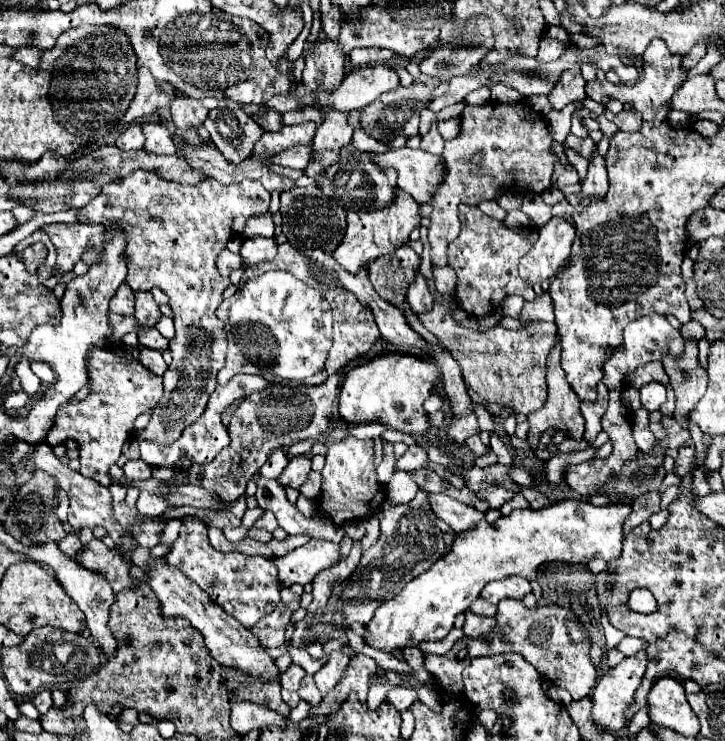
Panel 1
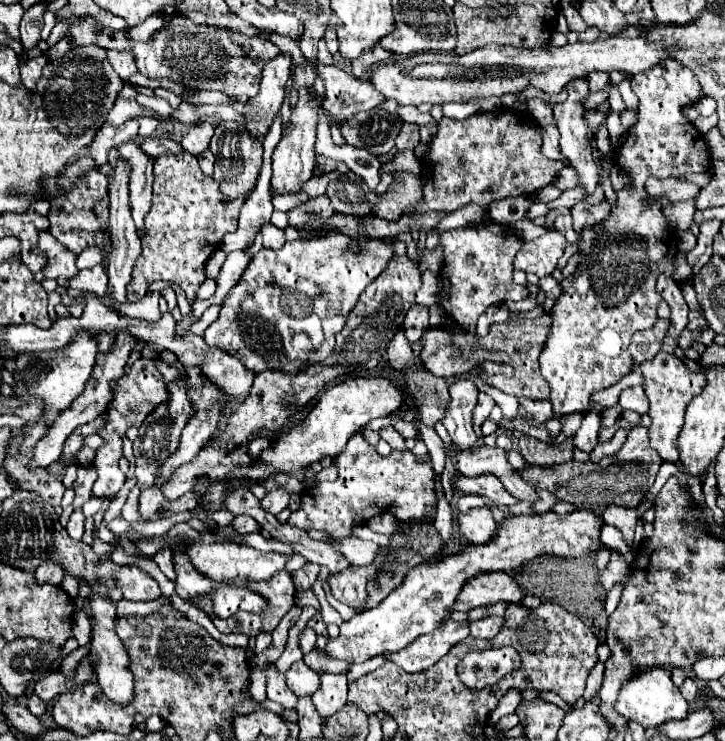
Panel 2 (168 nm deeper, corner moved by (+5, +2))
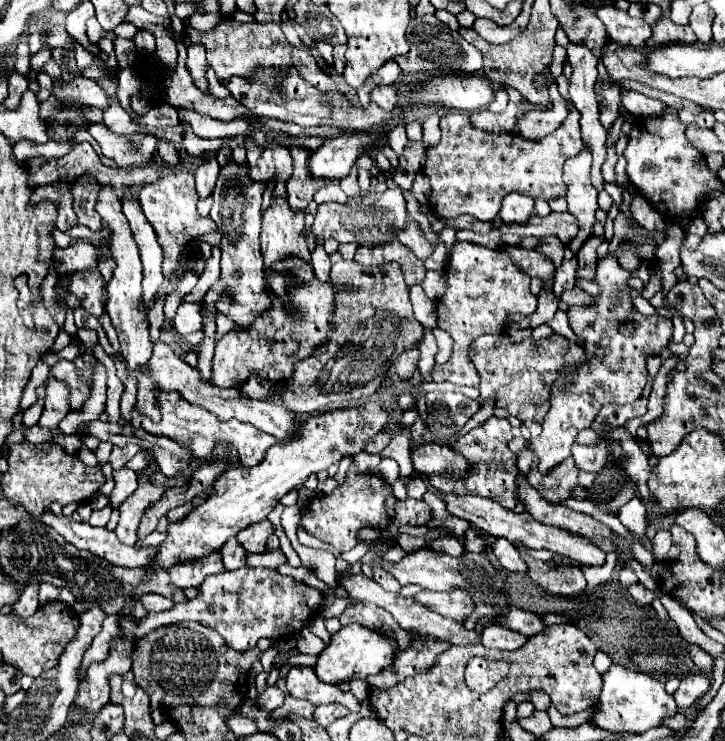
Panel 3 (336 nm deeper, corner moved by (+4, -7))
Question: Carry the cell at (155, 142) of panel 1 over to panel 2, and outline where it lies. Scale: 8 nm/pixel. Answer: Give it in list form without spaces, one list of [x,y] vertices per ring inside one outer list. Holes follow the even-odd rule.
[[[124,143],[118,147],[120,157],[130,165],[130,179],[128,179],[128,191],[130,191],[130,209],[132,219],[136,223],[136,233],[142,237],[144,217],[146,211],[150,211],[152,203],[152,159],[146,157],[136,143]]]

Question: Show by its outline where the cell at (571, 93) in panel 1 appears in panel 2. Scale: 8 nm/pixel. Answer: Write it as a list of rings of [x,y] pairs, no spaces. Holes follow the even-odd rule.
[[[576,79],[576,81],[570,81],[566,85],[566,91],[568,91],[568,97],[564,103],[558,103],[554,105],[554,119],[556,119],[556,125],[562,133],[560,137],[560,153],[568,159],[570,167],[576,169],[578,173],[578,185],[584,187],[586,195],[592,195],[594,189],[596,189],[596,181],[598,181],[598,171],[596,171],[596,165],[594,165],[594,159],[592,159],[592,131],[590,127],[586,125],[584,121],[584,115],[586,115],[586,107],[584,107],[584,101],[588,97],[588,83],[582,81],[582,79]]]

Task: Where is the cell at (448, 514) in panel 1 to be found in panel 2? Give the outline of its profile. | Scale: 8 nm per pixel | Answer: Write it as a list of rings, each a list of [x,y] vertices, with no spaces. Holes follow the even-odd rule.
[[[488,507],[482,509],[472,509],[466,515],[458,515],[458,523],[460,523],[460,531],[466,535],[466,539],[470,539],[472,543],[488,543],[488,539],[494,539],[494,519],[492,519],[492,511]]]

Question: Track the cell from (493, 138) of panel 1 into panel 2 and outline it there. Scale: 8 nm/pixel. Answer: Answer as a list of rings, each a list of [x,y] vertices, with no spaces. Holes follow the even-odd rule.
[[[478,113],[462,121],[442,117],[430,151],[422,161],[424,201],[418,207],[418,213],[452,213],[470,203],[488,209],[496,199],[534,195],[538,189],[550,185],[564,165],[562,161],[546,159],[540,153],[542,137],[537,135],[540,135],[539,126],[514,113]]]

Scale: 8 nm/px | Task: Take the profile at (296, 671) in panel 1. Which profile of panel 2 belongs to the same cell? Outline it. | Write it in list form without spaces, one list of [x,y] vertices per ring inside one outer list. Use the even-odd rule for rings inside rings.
[[[296,661],[286,671],[286,683],[298,697],[308,697],[320,687],[320,677],[304,661]]]

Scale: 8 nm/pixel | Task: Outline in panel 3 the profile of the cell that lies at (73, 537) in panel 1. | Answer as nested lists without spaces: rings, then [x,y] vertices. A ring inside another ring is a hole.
[[[25,588],[21,598],[15,602],[15,612],[19,616],[31,616],[35,612],[35,608],[39,606],[39,588]]]

